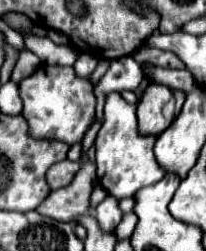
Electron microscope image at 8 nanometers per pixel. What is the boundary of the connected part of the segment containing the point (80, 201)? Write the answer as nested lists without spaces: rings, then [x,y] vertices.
[[[84,154],[82,168],[72,180],[72,184],[60,190],[52,190],[50,196],[36,208],[36,212],[54,218],[58,222],[78,222],[78,216],[92,214],[90,194],[94,178],[96,178],[96,166],[88,158],[88,154]]]

